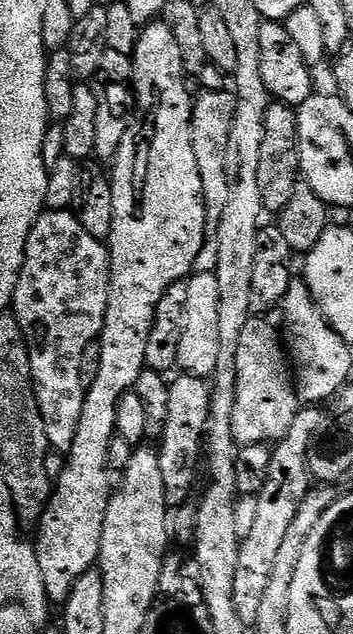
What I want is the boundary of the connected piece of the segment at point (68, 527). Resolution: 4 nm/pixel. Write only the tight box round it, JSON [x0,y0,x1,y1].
[34,22,206,606]

